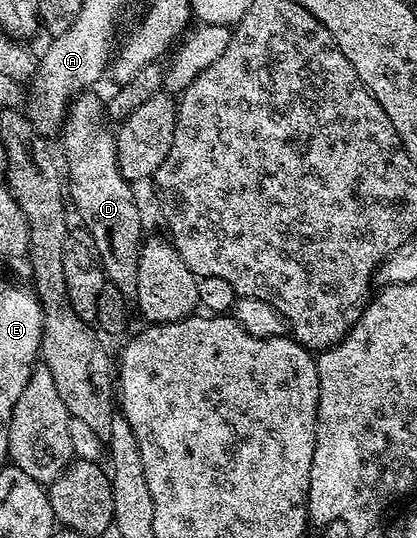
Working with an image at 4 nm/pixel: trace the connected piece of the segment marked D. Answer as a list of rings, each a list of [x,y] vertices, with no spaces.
[[[94,91],[79,93],[70,102],[70,107],[66,110],[66,120],[60,130],[60,137],[66,140],[64,169],[68,174],[68,197],[72,202],[73,212],[75,209],[82,220],[79,222],[92,235],[92,243],[96,243],[96,251],[100,255],[107,282],[115,284],[125,298],[134,299],[144,240],[142,213],[138,210],[137,199],[134,198],[135,186],[126,181],[117,166],[116,133],[113,128],[109,129],[103,98],[98,98],[96,94]]]

